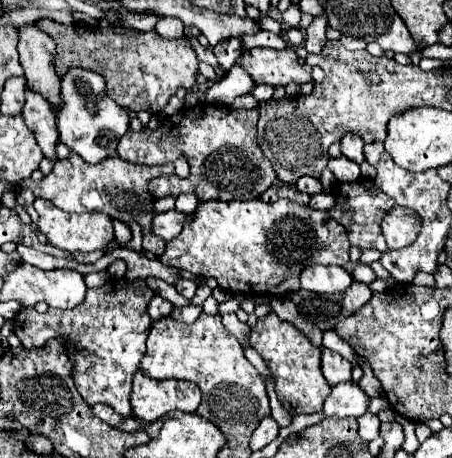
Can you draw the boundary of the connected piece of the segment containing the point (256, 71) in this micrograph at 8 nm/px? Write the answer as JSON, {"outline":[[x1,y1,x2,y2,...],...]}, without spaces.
{"outline":[[256,47,256,49,250,49,246,55,242,55,238,59,238,63,250,73,250,77,254,79,254,83,266,83,266,85,272,85,272,87,278,87,278,85,288,85,290,81,294,83,306,83,306,81,312,81,310,73,300,65,298,61,298,55,292,47,286,47,286,49,270,49,270,47]]}

